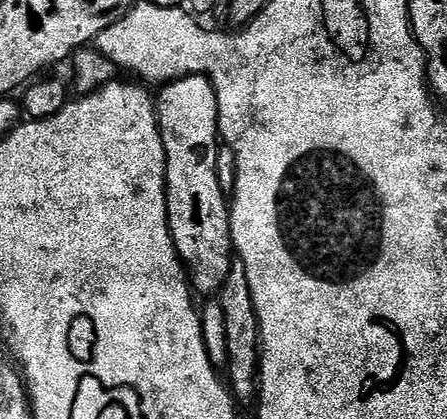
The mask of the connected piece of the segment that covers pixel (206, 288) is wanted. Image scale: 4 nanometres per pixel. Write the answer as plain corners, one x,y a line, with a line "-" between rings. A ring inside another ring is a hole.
191,75
186,78
180,78
174,82
166,82
160,87
161,91
156,91
155,105
157,107
157,123
159,124
159,132
163,140
163,148
165,149
165,199
167,200
167,216
169,217
169,231
173,237
173,243
177,249
177,255
181,258
181,264
185,268
186,274
192,289
198,295
209,294
205,296
213,296
221,289
221,285
227,280
227,272
231,272
231,264
235,260
235,251
233,249
233,237
231,236
231,228
229,227
230,203
223,189
219,186
219,178
216,175
216,154
219,147
219,135
217,129
217,117
219,116
219,104
216,102
216,88
213,86
211,79
203,75

